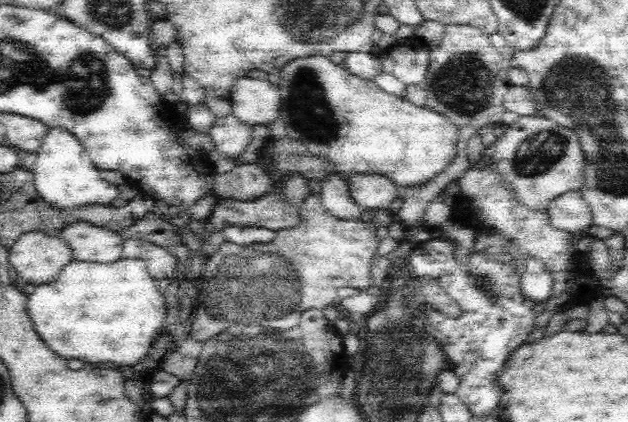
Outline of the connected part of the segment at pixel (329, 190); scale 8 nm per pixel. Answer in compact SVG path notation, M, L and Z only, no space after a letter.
M328 175L320 182L321 202L324 207L337 218L360 220L363 209L352 199L350 188L344 176Z

